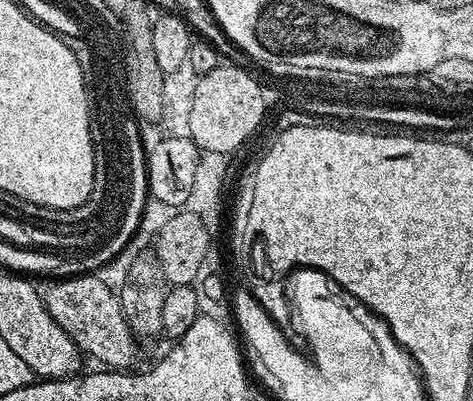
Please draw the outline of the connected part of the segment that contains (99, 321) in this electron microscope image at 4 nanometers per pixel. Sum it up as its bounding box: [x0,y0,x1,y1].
[42,275,138,371]

